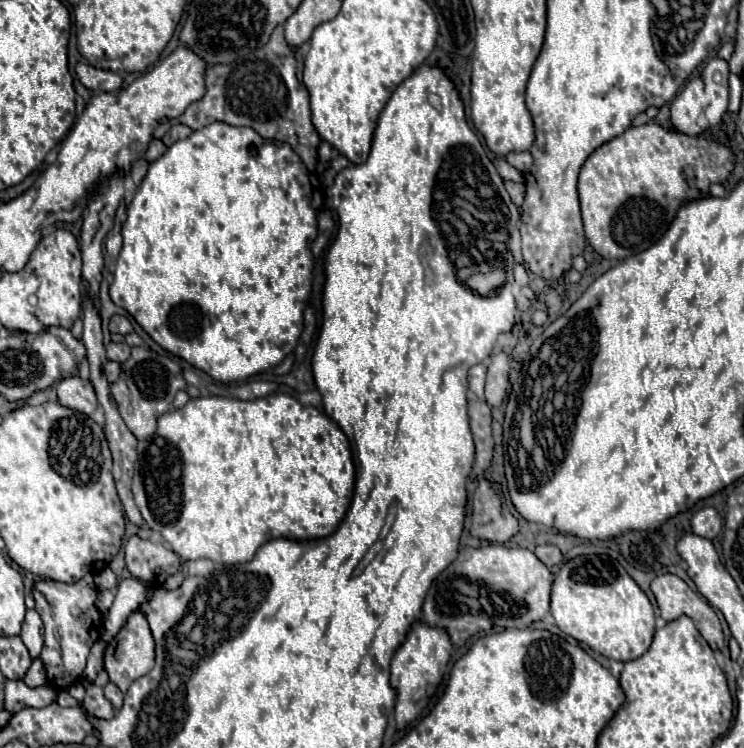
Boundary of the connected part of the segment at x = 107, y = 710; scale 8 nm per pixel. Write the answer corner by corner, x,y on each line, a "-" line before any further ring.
88,685
86,687
86,697
84,697
84,709
88,711
88,715
96,717
96,719
112,719
114,709
110,705
110,701
104,697
102,687
96,685

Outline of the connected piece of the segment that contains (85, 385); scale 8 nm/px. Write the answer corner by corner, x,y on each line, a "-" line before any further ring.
68,377
58,383
58,401
60,405
72,407
84,415
92,415
98,407
92,383
80,377

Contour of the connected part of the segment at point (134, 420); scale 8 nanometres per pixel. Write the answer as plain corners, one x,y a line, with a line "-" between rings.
134,347
128,361
122,363
120,379
110,385
118,411
126,427
136,435
136,439
146,439
156,431
156,419
170,411
172,399
180,389
186,389
180,365
170,357
150,351
148,347

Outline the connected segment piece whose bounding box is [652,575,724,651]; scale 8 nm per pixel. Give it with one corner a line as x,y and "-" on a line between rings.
676,575
656,577
652,581
652,593
658,601
660,615
666,621
678,619
680,613
688,615
696,623
700,635
708,641
708,645
714,651
724,649
724,633
718,615
708,605
708,601
698,593
694,593
680,577

